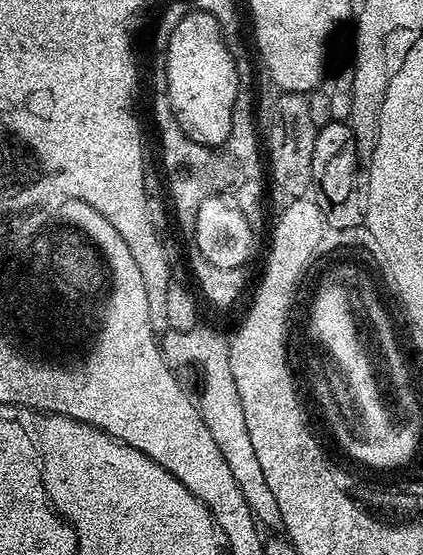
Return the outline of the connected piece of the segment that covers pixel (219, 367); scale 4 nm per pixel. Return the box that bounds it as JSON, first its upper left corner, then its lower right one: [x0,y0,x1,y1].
[160,324,281,527]

